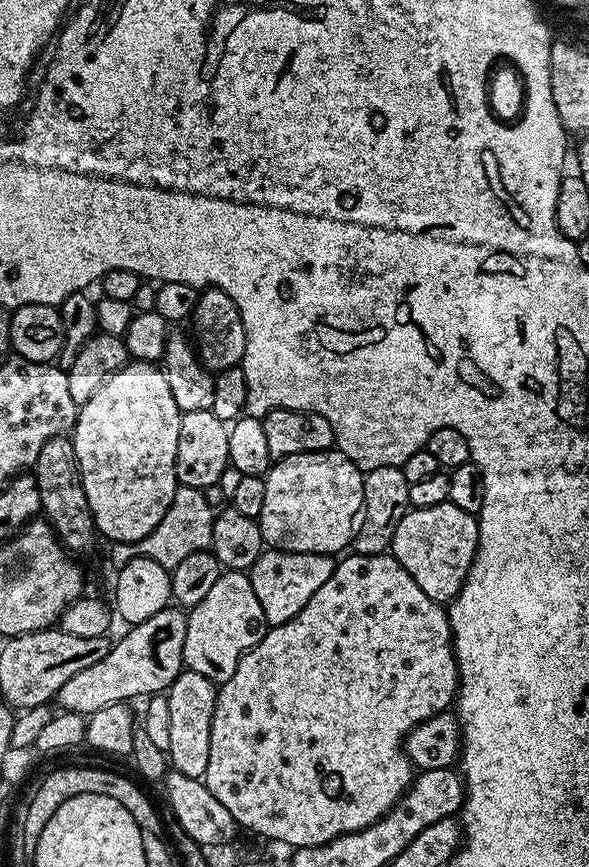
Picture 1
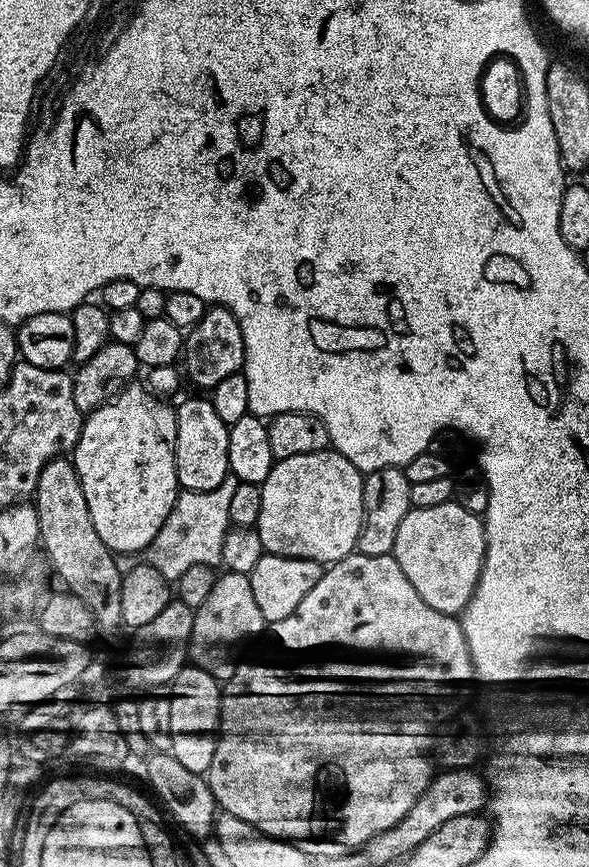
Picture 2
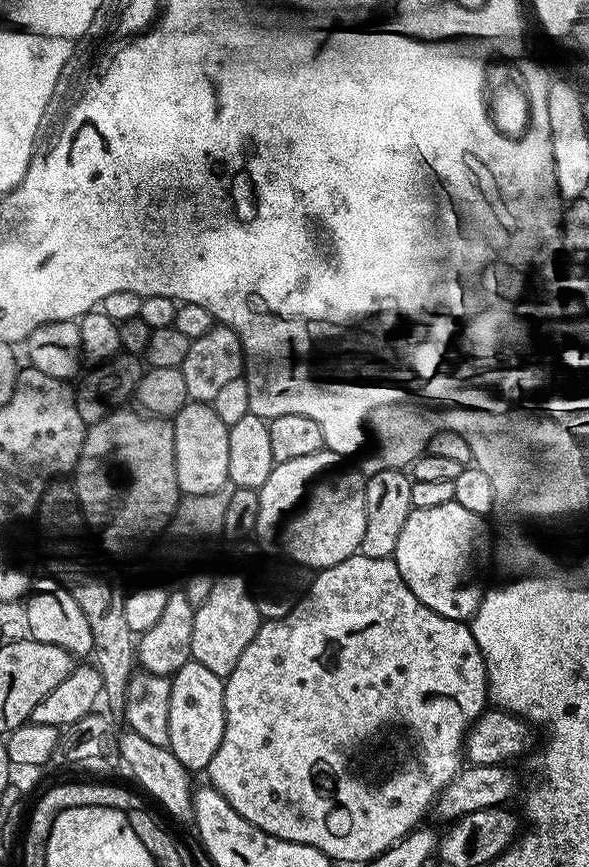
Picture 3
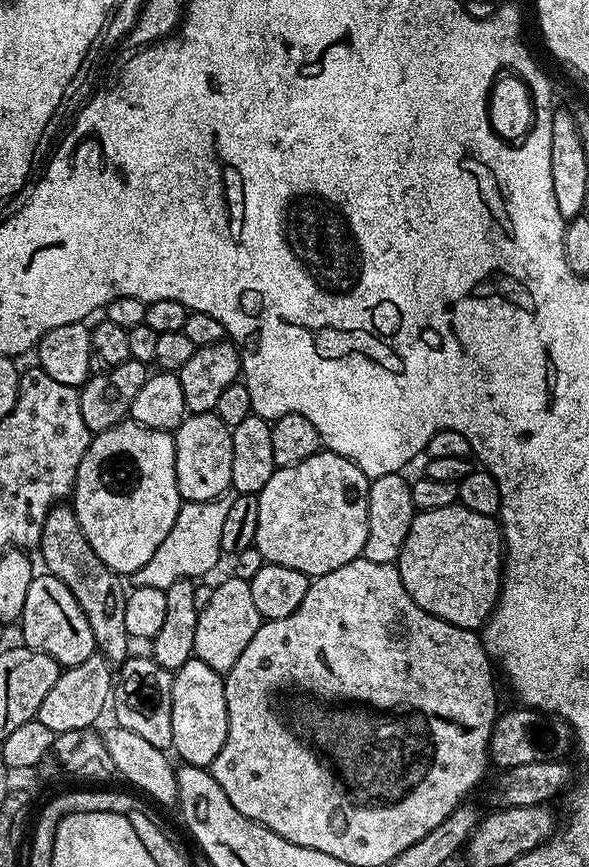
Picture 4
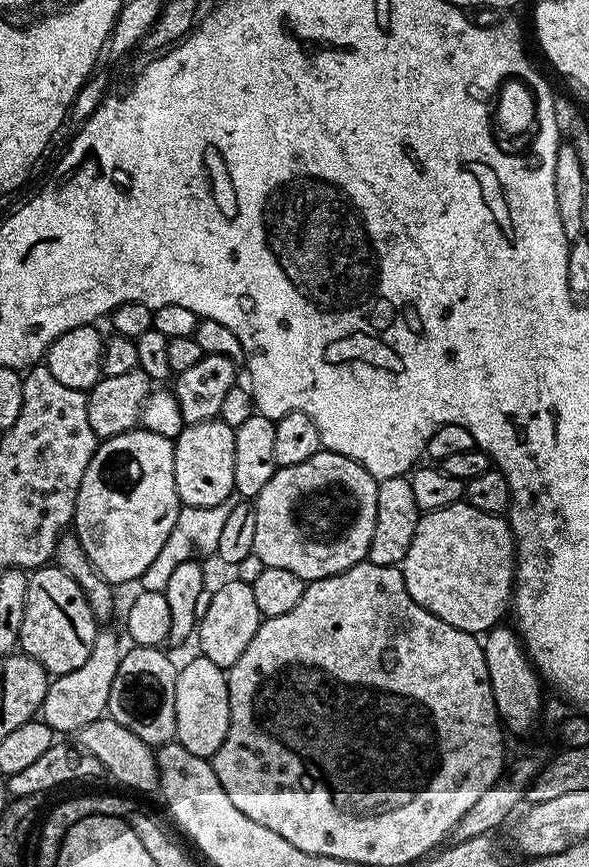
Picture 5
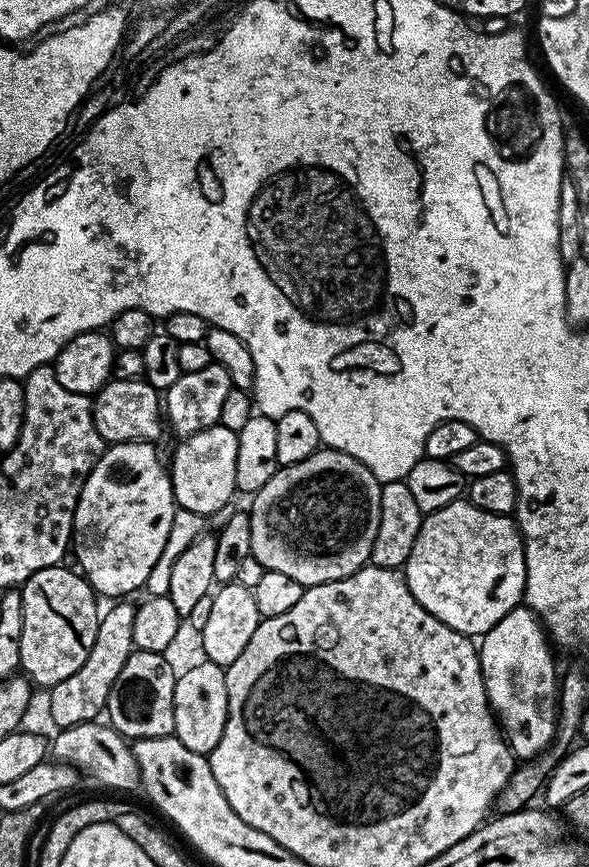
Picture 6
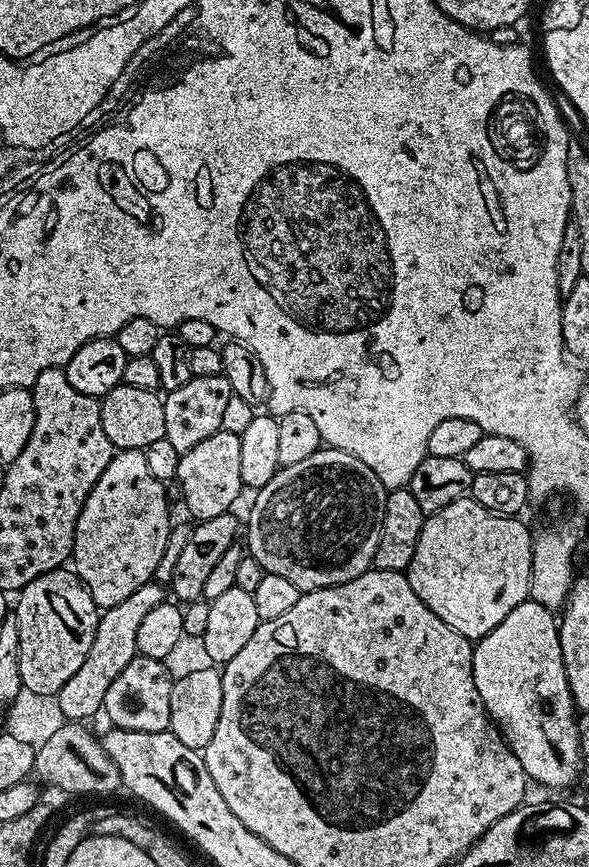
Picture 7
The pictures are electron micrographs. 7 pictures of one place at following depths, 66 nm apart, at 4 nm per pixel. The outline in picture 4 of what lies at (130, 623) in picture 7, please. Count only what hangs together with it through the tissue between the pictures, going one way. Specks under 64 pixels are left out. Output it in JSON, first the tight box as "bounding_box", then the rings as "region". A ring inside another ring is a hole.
{"bounding_box":[36,653,114,735],"region":[[[92,653],[85,662],[61,671],[58,681],[50,688],[50,693],[42,700],[36,719],[50,728],[56,735],[67,730],[93,727],[103,710],[107,709],[114,687],[114,672],[110,663],[100,653]]]}

